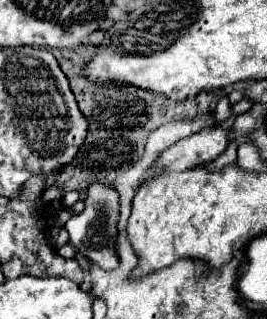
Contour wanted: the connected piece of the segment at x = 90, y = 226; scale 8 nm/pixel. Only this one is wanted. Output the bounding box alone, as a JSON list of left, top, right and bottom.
[66,184,118,268]

